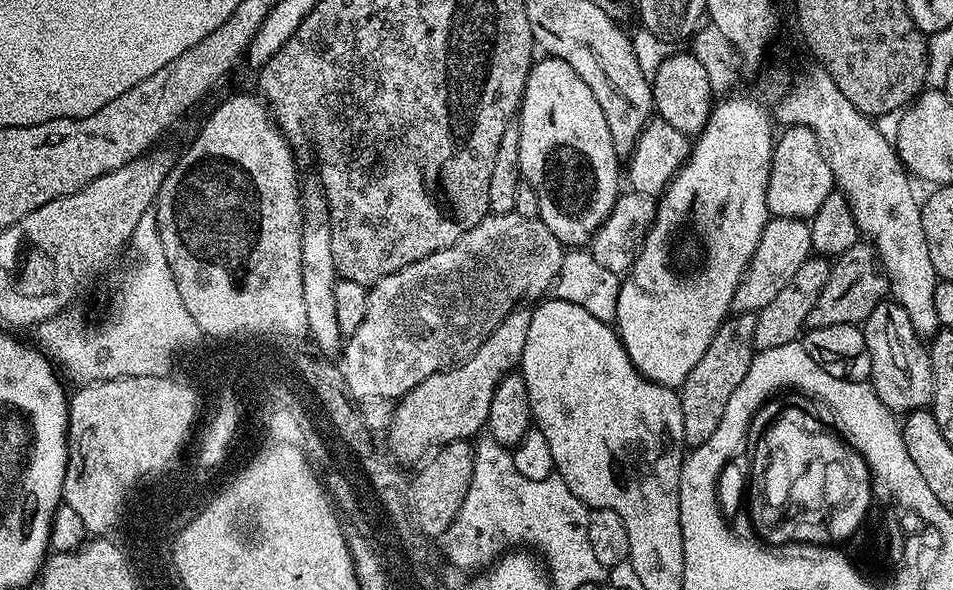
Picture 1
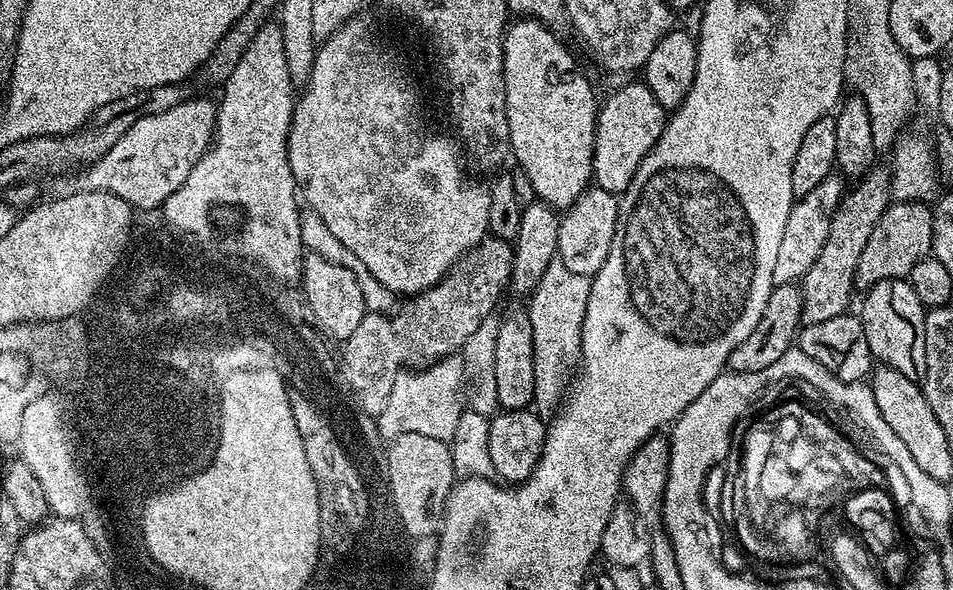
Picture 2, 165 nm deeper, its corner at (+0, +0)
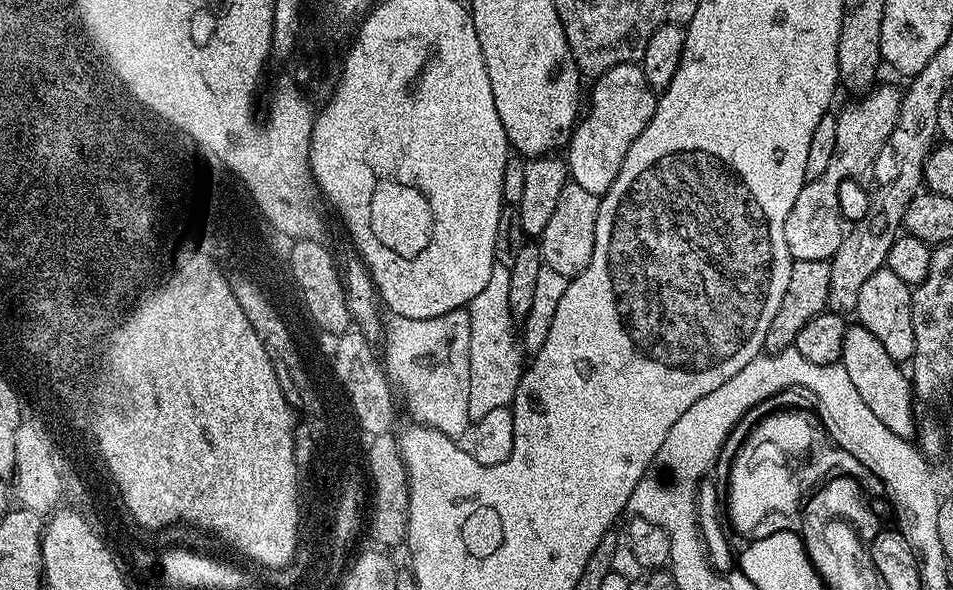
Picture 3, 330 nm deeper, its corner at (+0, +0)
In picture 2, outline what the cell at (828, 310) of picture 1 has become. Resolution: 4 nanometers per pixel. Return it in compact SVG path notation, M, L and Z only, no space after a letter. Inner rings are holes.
M919 200L908 203L889 203L888 209L878 218L878 226L870 234L862 258L858 261L856 283L867 290L883 280L903 280L914 270L917 262L932 255L934 222L932 208Z

